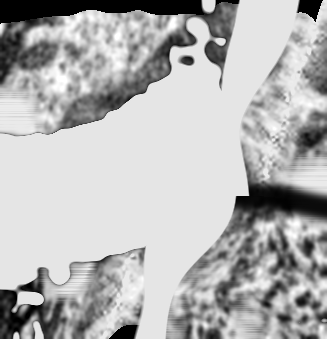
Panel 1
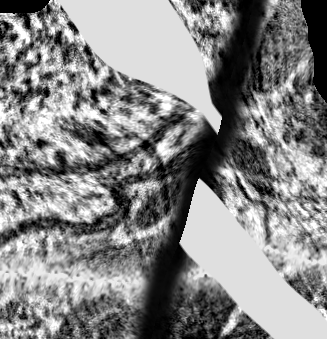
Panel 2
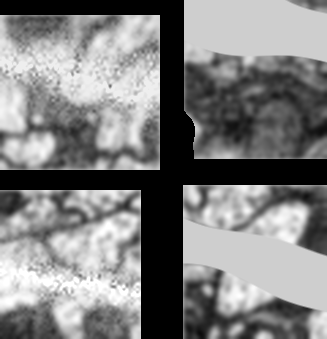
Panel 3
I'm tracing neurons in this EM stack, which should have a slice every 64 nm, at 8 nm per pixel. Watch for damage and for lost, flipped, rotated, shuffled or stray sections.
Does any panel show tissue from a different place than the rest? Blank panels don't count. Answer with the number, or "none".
3

